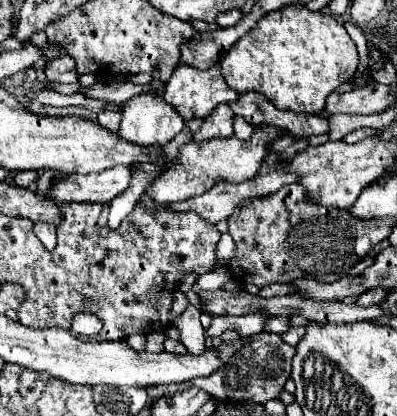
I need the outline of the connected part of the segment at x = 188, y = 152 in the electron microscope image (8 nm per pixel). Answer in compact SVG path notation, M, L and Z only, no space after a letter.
M255 127L251 139L241 141L239 137L219 137L211 141L191 141L181 147L177 161L163 171L157 181L147 189L147 195L153 197L157 203L171 203L171 201L185 201L209 191L219 179L227 179L229 183L243 183L257 175L259 167L265 159L265 149L281 137L283 131L263 131L263 127Z

